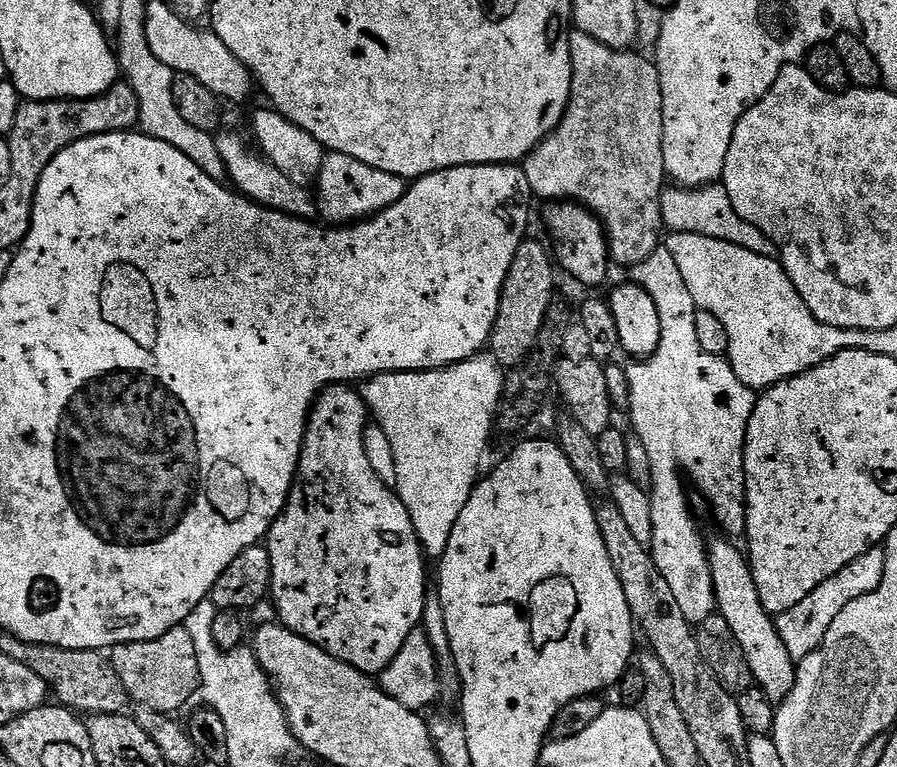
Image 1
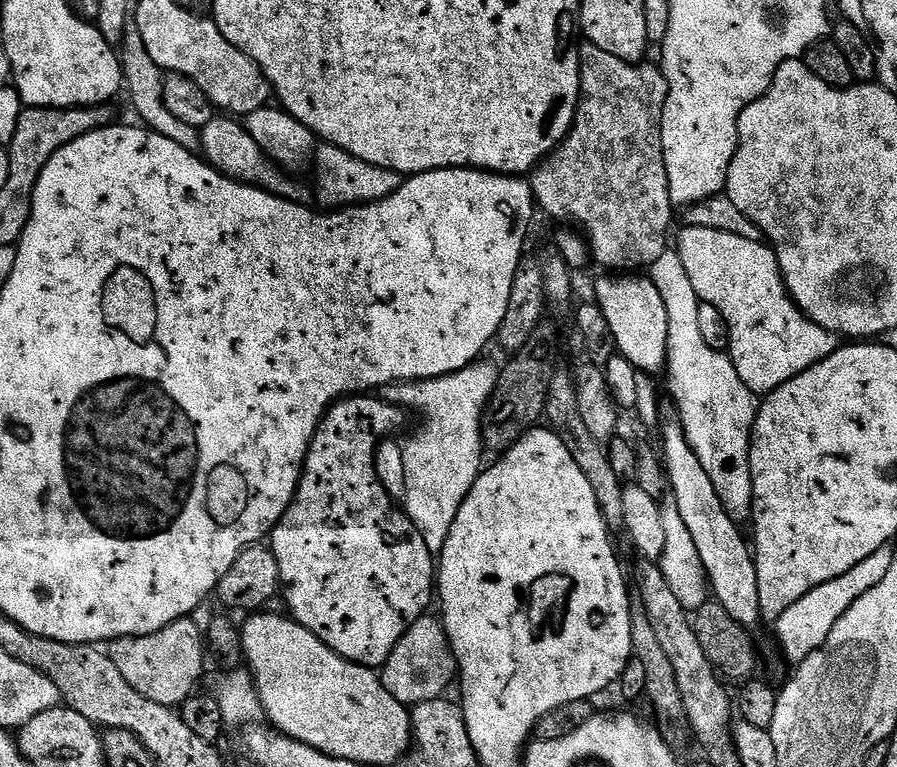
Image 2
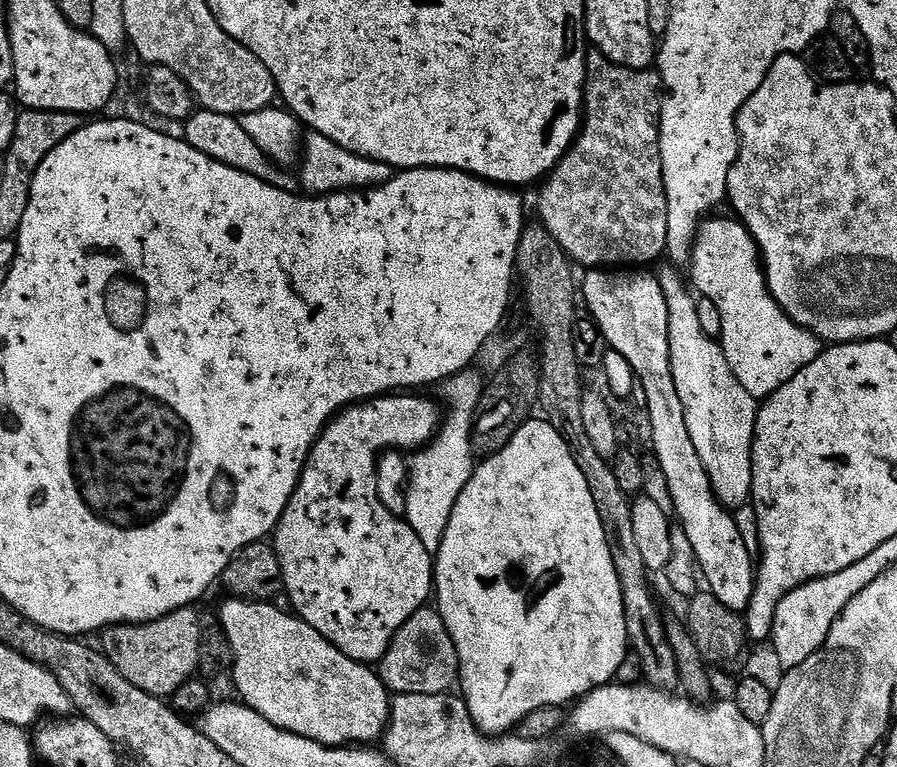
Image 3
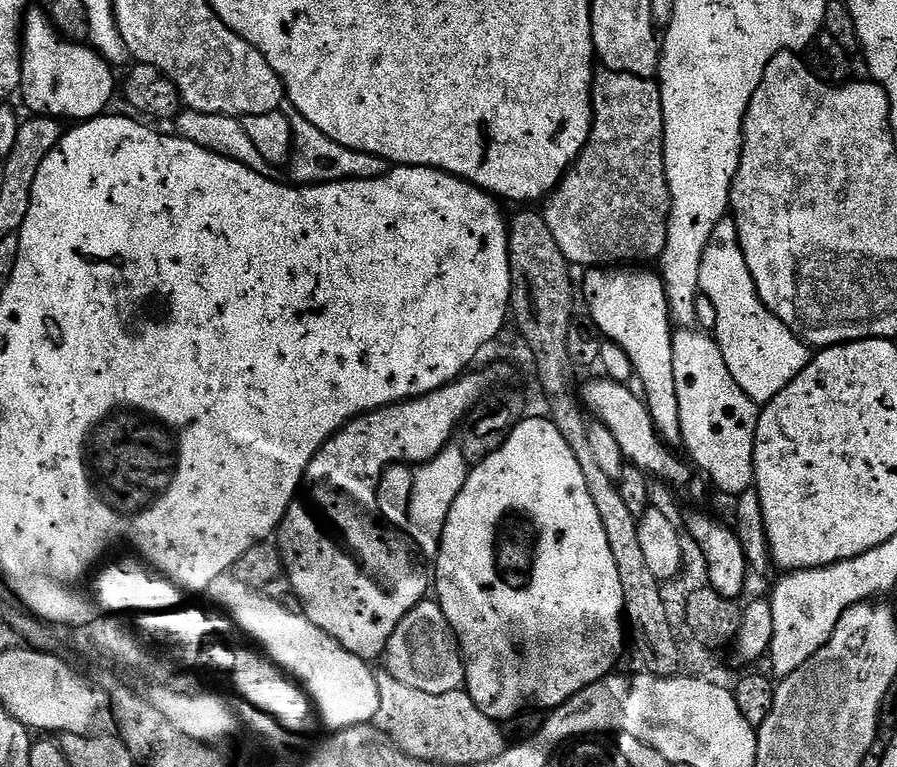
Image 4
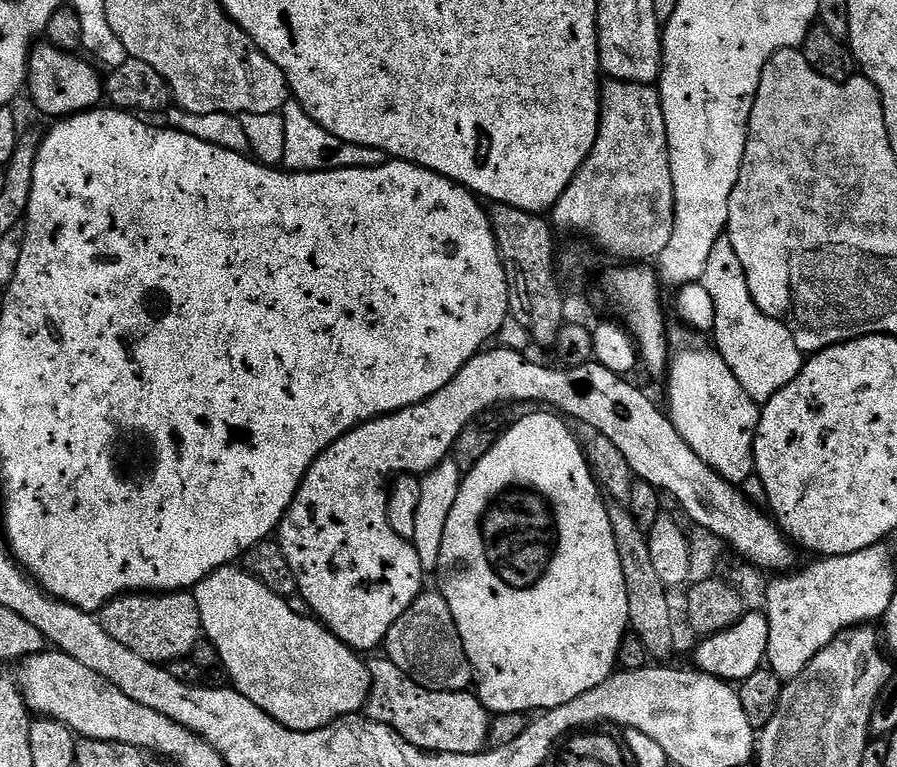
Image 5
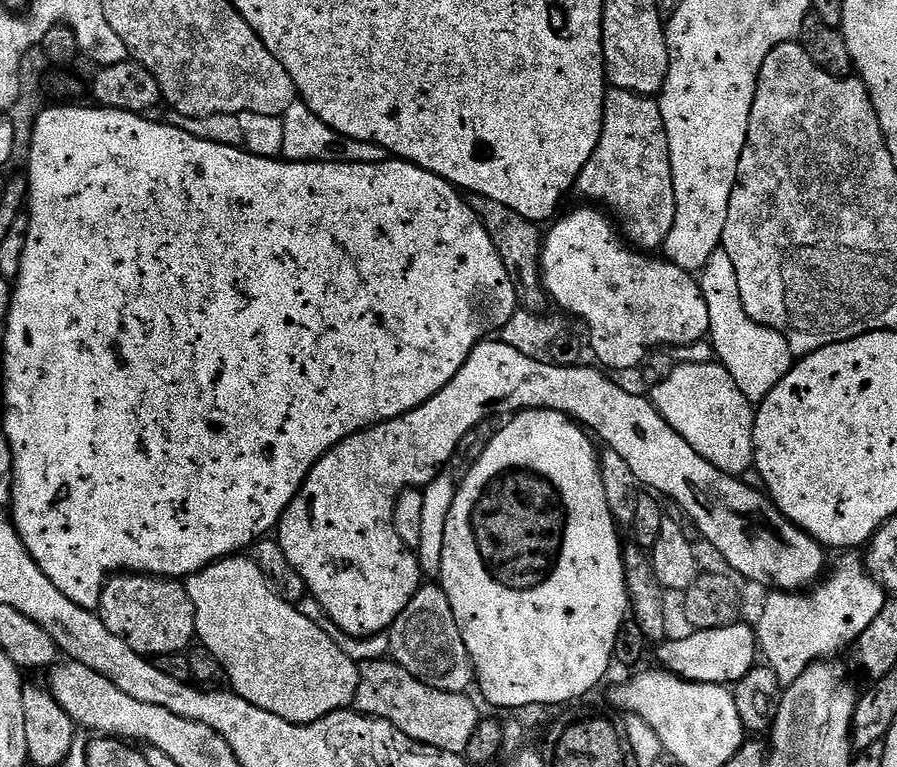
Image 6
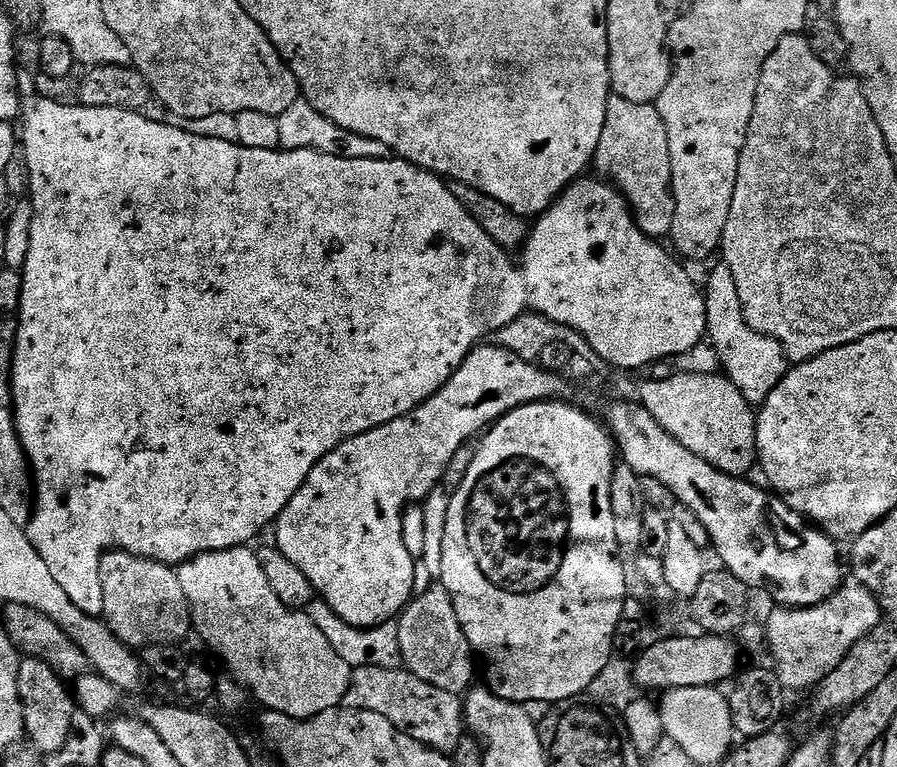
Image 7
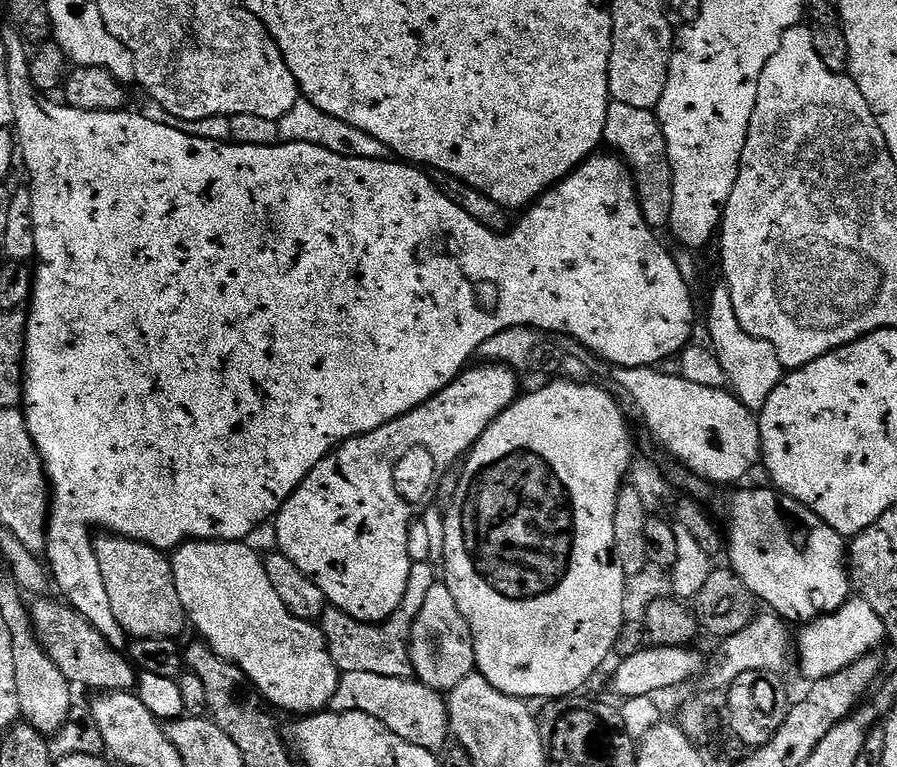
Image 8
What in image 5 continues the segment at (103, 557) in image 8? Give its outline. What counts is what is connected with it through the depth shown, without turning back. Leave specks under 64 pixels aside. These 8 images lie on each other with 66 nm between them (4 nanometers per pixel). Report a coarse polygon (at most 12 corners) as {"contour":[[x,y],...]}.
{"contour":[[188,590],[116,596],[98,619],[161,666],[202,639]]}

